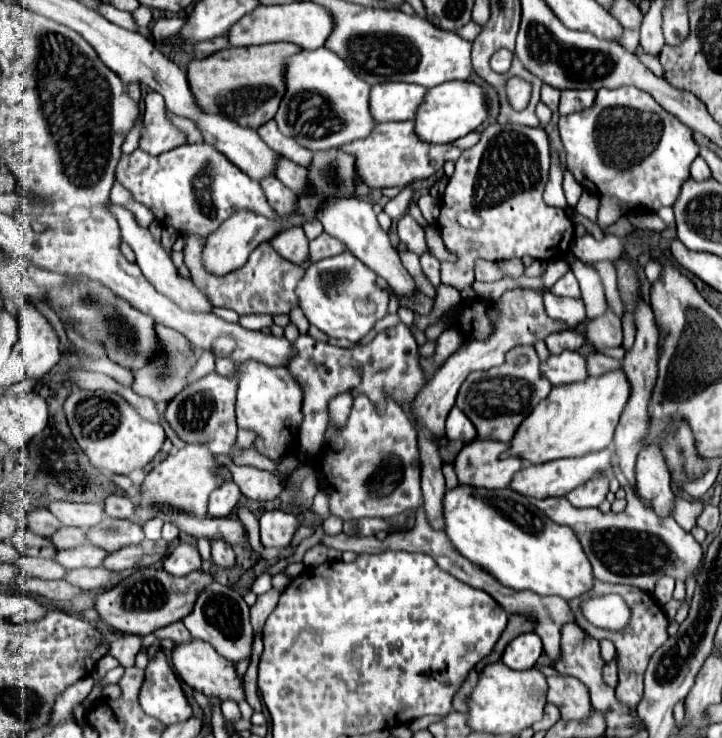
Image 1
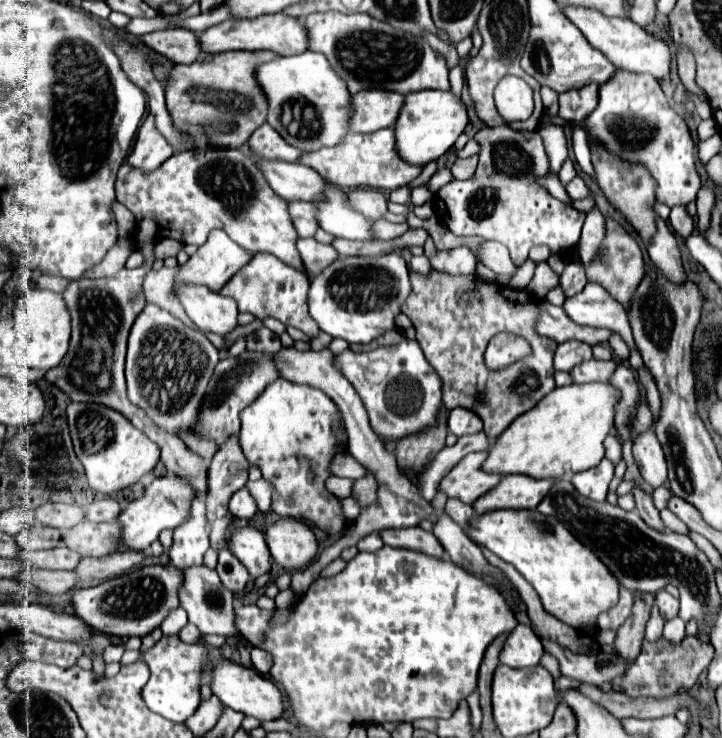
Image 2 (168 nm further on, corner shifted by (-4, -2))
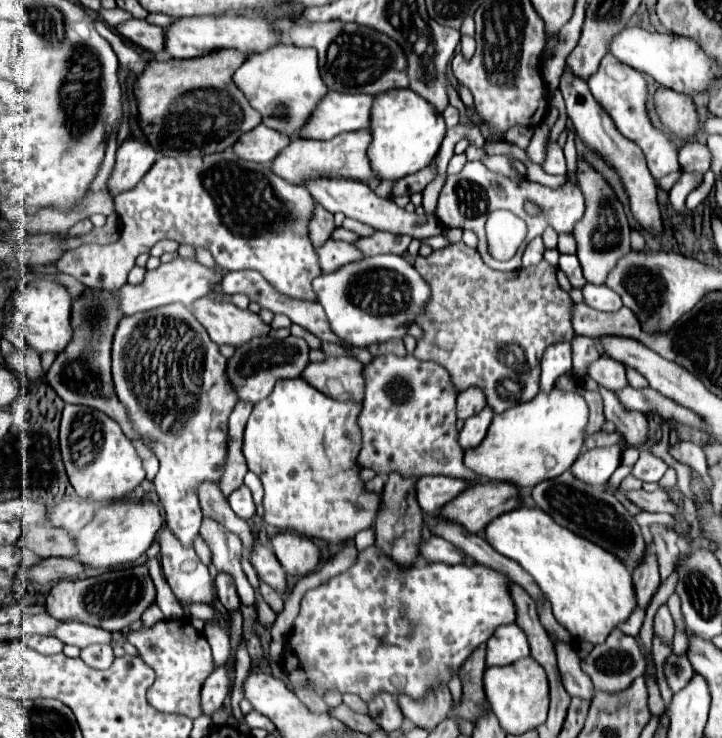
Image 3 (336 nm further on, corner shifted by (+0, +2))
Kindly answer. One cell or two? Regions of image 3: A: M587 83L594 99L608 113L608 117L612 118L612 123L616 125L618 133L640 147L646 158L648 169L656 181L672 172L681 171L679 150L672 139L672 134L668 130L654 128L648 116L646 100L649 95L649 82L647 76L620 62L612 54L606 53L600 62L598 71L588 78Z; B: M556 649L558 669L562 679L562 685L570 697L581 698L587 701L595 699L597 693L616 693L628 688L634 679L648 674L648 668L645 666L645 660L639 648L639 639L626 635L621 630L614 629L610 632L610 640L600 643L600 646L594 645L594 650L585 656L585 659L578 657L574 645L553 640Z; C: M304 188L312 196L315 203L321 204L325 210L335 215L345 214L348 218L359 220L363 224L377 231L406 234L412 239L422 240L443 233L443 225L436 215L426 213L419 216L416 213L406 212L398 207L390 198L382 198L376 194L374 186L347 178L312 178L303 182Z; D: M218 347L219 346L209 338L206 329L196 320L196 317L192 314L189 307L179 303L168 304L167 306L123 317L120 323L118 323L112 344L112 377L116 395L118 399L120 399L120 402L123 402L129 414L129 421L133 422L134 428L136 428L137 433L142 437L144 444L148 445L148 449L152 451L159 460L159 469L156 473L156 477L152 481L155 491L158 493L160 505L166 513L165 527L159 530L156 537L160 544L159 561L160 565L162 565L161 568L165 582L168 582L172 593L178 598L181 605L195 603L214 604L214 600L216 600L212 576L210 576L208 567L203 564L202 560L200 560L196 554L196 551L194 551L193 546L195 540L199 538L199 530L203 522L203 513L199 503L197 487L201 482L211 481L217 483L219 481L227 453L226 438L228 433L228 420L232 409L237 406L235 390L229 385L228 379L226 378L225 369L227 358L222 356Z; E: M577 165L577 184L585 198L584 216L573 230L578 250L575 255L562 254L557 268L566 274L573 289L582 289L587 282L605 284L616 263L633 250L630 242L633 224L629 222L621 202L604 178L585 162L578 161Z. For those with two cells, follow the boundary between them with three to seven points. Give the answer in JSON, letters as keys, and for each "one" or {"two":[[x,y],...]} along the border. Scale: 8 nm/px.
{"A":"one","B":{"two":[[581,659],[579,661],[580,666],[591,680],[596,693]]},"C":"one","D":{"two":[[165,527],[181,545],[192,547]]},"E":{"two":[[575,254],[583,277],[587,281]]}}

